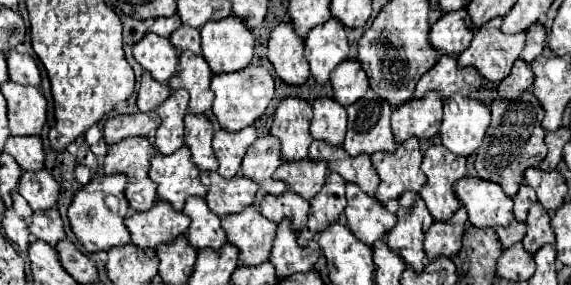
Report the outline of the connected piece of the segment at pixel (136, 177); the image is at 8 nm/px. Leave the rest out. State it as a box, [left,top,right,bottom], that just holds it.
[101,138,155,212]

